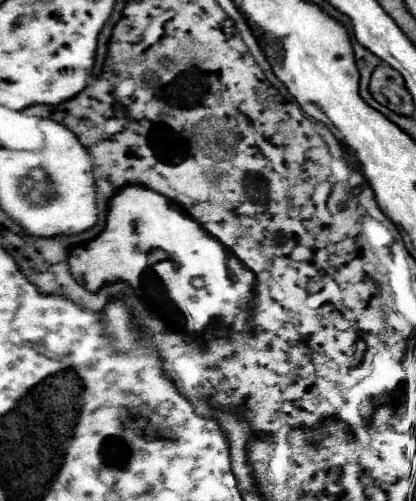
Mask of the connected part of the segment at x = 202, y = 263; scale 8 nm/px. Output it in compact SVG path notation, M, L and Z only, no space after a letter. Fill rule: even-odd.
M123 188L123 192L117 192L115 200L109 204L105 230L95 240L73 248L69 266L75 280L89 292L97 292L105 284L127 282L157 318L165 320L173 332L187 336L203 336L209 340L227 338L233 332L235 318L255 300L255 274L217 238L201 228L187 210L149 188ZM193 278L203 278L203 286L195 288L191 284Z

